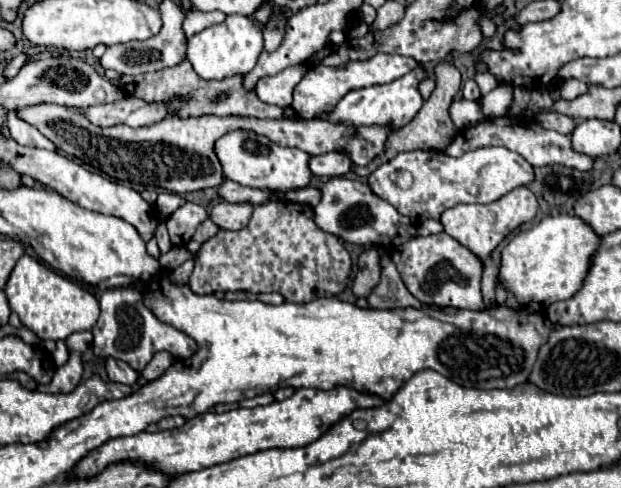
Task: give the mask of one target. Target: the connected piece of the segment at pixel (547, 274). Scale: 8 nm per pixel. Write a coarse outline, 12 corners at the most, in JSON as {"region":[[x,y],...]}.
{"region":[[548,216],[500,254],[498,286],[530,310],[580,288],[596,236]]}

